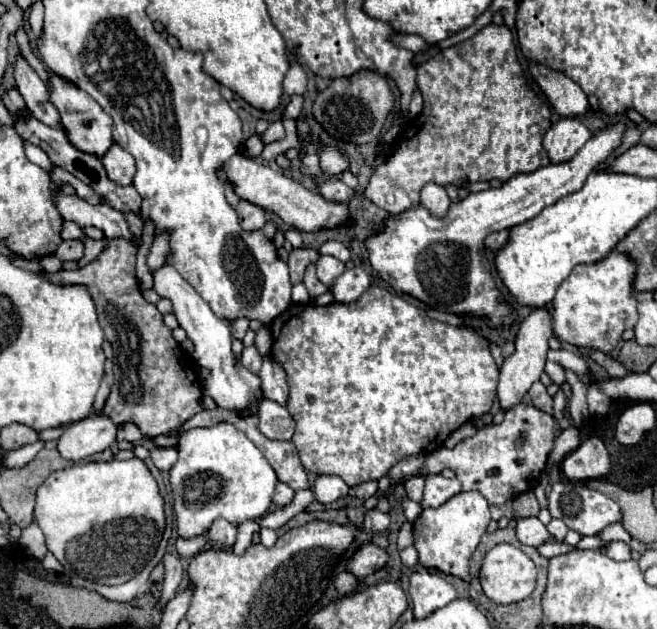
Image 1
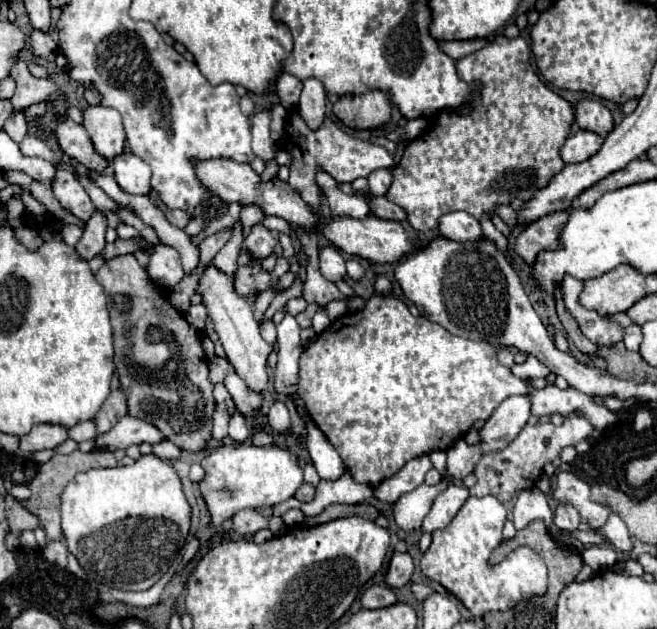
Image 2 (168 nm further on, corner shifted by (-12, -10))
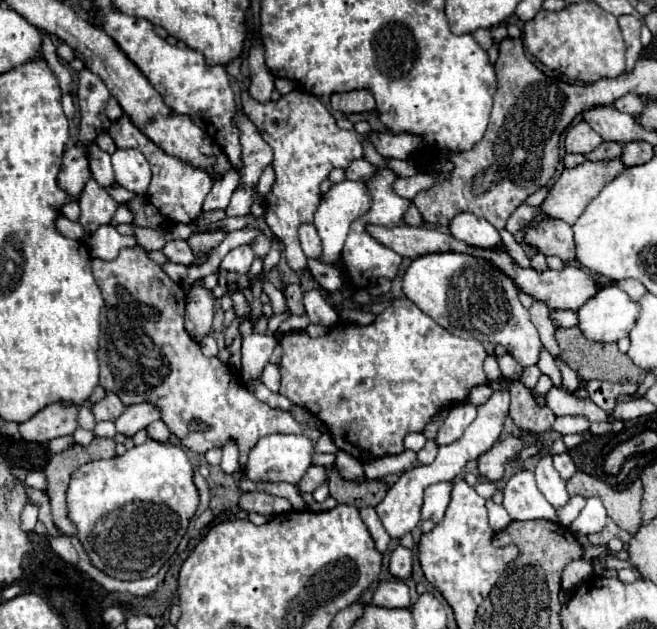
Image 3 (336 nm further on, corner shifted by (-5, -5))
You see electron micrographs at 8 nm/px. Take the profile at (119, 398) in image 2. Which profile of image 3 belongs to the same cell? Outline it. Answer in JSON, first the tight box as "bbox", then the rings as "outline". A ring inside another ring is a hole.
{"bbox":[92,392,124,422],"outline":[[[106,392],[106,396],[92,404],[92,414],[96,418],[96,422],[102,422],[102,420],[116,420],[122,412],[124,412],[124,404],[120,402],[120,398],[114,394],[114,392]]]}

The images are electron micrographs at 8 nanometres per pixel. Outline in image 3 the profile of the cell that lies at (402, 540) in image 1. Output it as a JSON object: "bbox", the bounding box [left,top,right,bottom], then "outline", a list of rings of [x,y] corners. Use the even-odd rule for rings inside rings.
{"bbox":[422,482,452,522],"outline":[[[438,482],[436,486],[428,486],[428,490],[424,492],[422,520],[440,522],[450,504],[450,496],[452,496],[452,482]]]}

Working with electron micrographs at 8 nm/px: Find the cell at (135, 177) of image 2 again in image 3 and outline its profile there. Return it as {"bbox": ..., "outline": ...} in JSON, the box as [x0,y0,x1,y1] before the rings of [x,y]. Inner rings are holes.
{"bbox":[112,150,150,194],"outline":[[[116,150],[112,154],[116,184],[132,194],[146,194],[150,184],[150,166],[140,150]]]}

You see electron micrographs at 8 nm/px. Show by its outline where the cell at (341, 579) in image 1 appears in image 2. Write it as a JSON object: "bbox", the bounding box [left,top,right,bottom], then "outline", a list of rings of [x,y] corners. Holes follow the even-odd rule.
{"bbox":[361,585,397,609],"outline":[[[373,585],[363,591],[361,603],[365,609],[379,609],[379,607],[389,607],[397,603],[397,595],[393,593],[391,587],[387,585]]]}

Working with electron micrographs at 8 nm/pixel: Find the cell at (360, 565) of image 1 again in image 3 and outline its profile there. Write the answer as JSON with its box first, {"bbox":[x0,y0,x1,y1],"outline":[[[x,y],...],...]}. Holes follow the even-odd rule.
{"bbox":[388,546,412,578],"outline":[[[396,546],[396,550],[390,554],[390,566],[388,566],[390,574],[394,578],[408,578],[412,572],[412,552],[404,546]]]}

